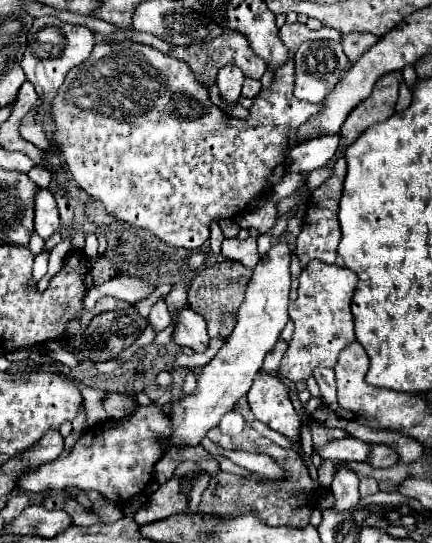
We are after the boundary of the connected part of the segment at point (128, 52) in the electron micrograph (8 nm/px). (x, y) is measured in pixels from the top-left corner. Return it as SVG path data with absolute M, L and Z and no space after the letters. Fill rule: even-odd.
M126 39L126 41L114 41L114 43L110 43L110 41L108 43L98 43L92 49L88 61L84 61L78 67L74 67L66 75L66 81L58 89L58 95L52 99L52 121L56 125L54 139L60 143L62 155L66 157L68 169L72 173L72 179L76 181L76 185L80 189L84 189L92 197L98 197L104 203L104 207L110 213L114 213L120 221L126 221L128 225L132 225L136 229L148 229L148 231L156 233L162 241L172 245L172 247L198 249L198 247L202 247L208 241L212 221L240 217L242 213L246 213L250 209L250 203L254 203L256 199L266 195L266 187L268 187L268 193L270 193L272 187L284 179L284 175L288 173L288 169L286 169L288 153L296 145L300 145L304 141L304 137L300 135L298 127L304 125L310 117L318 115L322 111L322 107L324 107L324 103L316 103L314 105L314 103L306 103L306 101L300 101L300 99L294 97L294 59L288 57L288 61L284 65L280 65L280 69L276 69L274 81L270 83L270 87L262 89L254 97L254 103L248 109L250 111L248 119L228 117L224 111L220 111L220 107L216 107L210 101L208 87L202 85L194 77L194 73L190 71L190 67L182 59L176 59L172 55L164 55L164 53L156 51L154 47L150 47L150 45L142 45L142 43L134 43L134 41Z

